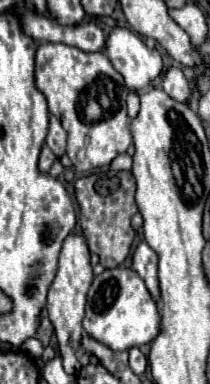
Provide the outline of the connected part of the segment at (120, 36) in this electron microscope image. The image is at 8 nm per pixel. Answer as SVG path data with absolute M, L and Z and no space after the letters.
M114 27L108 33L106 55L124 77L126 87L134 93L152 89L154 79L166 71L158 49L148 49L144 41L126 27Z

